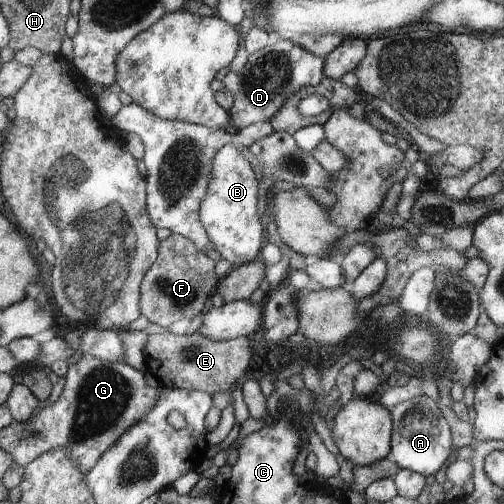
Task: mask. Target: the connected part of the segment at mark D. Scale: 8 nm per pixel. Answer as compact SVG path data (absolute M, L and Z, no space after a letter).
M290 39L273 40L265 48L250 54L242 70L224 76L223 86L234 94L234 104L229 111L230 124L224 128L241 131L252 123L269 122L294 92L318 86L326 78L325 68L324 57L304 50Z

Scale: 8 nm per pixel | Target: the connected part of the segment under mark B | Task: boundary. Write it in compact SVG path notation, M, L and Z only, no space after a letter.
M228 144L216 154L212 164L212 178L199 210L200 222L212 240L214 249L233 266L254 262L267 242L258 210L258 185L254 170L240 152L239 146Z

